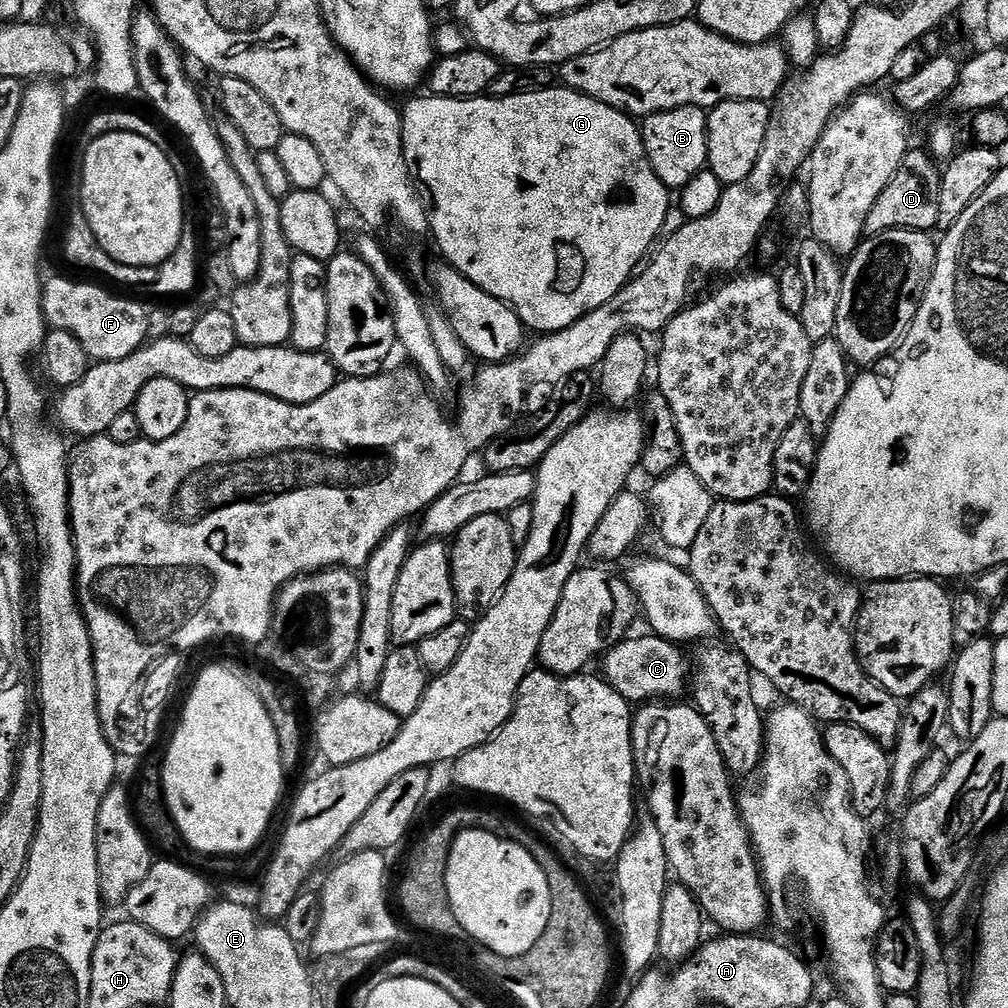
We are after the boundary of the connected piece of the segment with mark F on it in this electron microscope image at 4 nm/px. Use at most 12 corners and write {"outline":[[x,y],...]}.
{"outline":[[60,276],[43,285],[45,321],[89,361],[148,340],[145,305]]}

